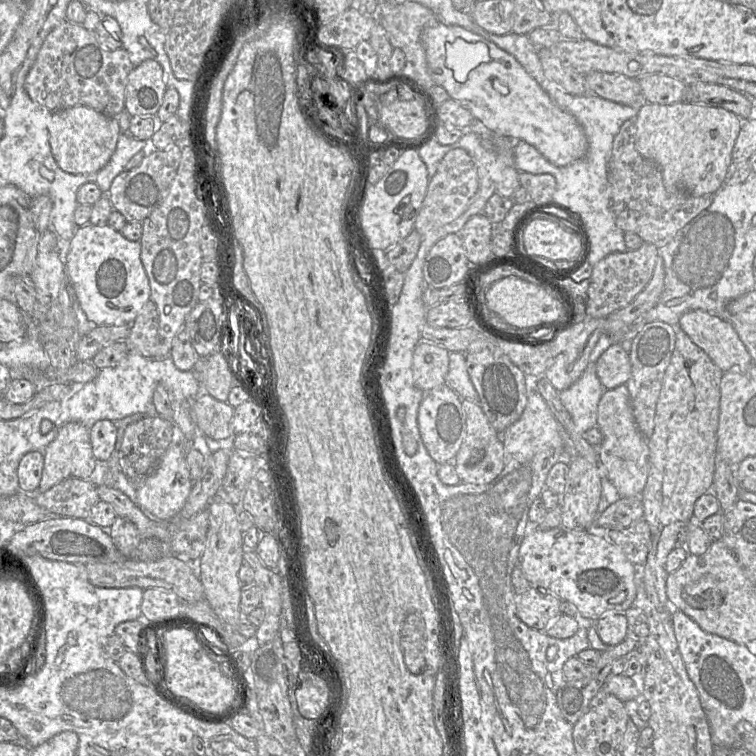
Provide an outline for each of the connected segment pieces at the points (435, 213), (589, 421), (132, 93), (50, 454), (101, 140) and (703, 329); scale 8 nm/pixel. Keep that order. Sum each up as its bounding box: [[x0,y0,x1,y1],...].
[[415,149,478,236],[559,335,616,434],[125,60,167,116],[26,422,98,495],[49,105,121,174],[679,310,753,371]]

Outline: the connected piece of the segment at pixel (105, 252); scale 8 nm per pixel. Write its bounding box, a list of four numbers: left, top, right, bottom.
[66,223,150,326]

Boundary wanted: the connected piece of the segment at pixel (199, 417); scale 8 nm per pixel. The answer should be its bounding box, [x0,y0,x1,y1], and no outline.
[191,393,235,440]

